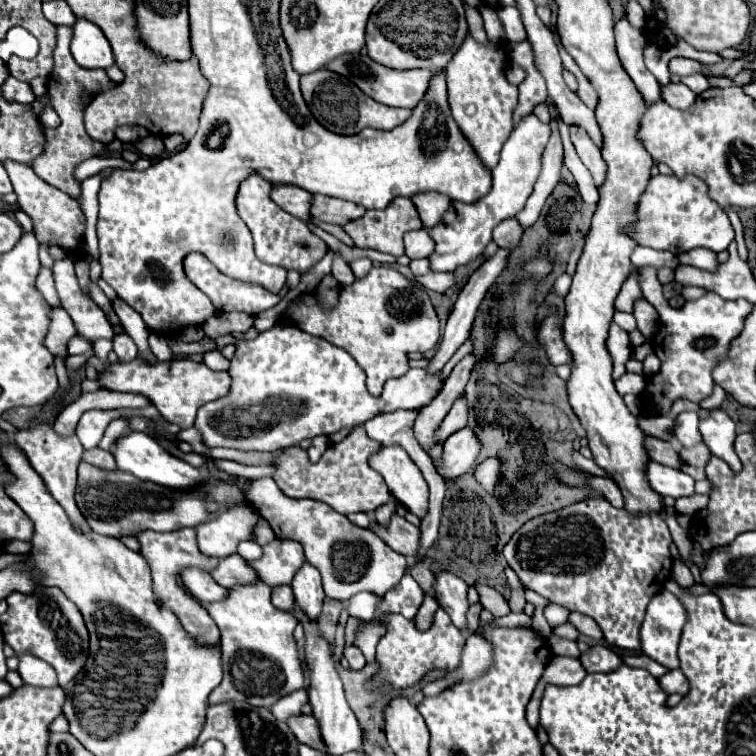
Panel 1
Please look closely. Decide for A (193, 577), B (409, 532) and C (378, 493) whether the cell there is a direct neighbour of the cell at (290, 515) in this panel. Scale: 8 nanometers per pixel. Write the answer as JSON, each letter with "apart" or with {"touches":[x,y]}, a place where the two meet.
{"A":"apart","B":{"touches":[400,553]},"C":{"touches":[306,498]}}

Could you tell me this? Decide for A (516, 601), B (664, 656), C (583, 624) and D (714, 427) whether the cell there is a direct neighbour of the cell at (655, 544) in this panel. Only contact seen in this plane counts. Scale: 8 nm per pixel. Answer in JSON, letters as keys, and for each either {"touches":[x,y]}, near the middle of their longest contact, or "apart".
{"A":{"touches":[517,576]},"B":{"touches":[644,617]},"C":{"touches":[591,618]},"D":"apart"}

